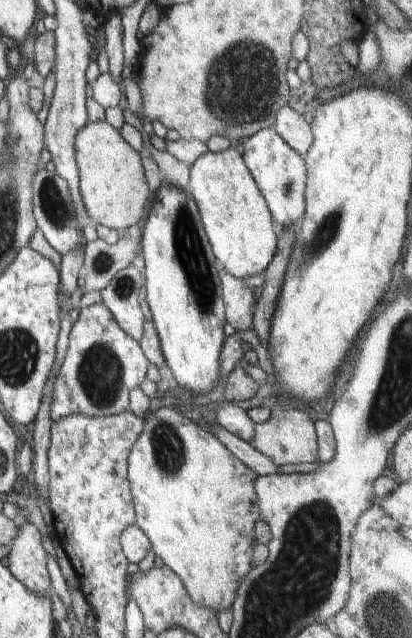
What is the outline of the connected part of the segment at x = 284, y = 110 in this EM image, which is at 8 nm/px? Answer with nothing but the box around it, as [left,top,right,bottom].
[273,104,313,158]

